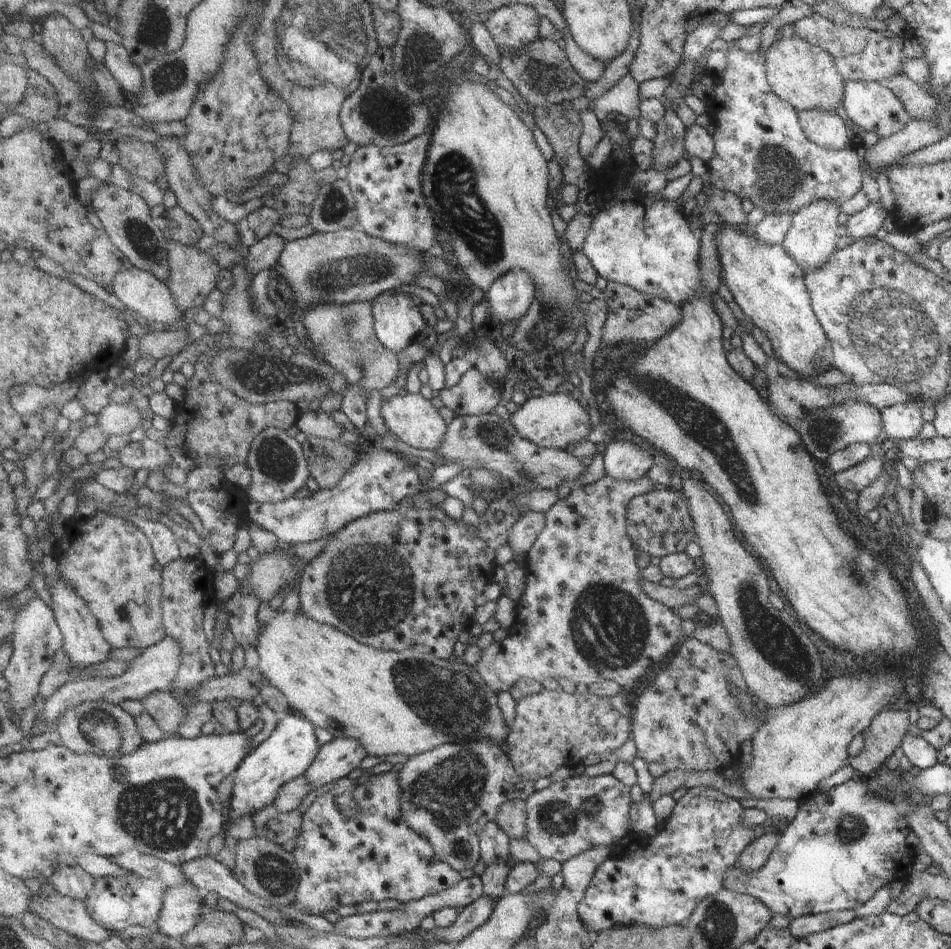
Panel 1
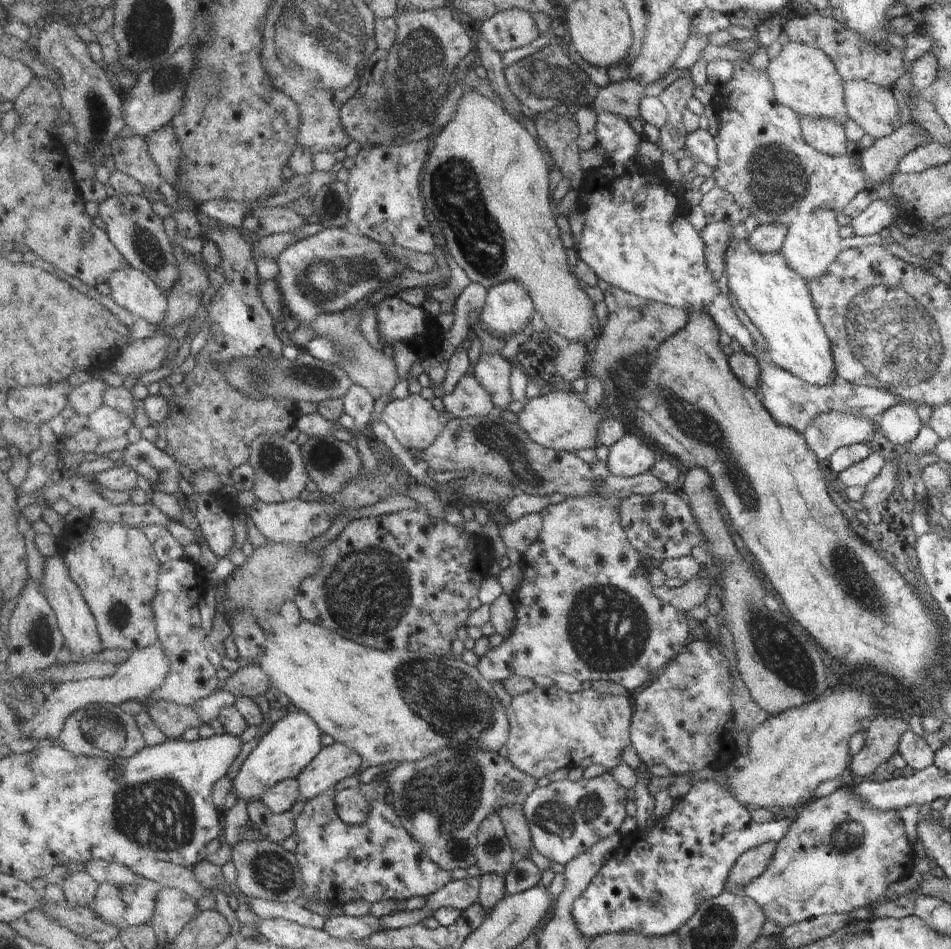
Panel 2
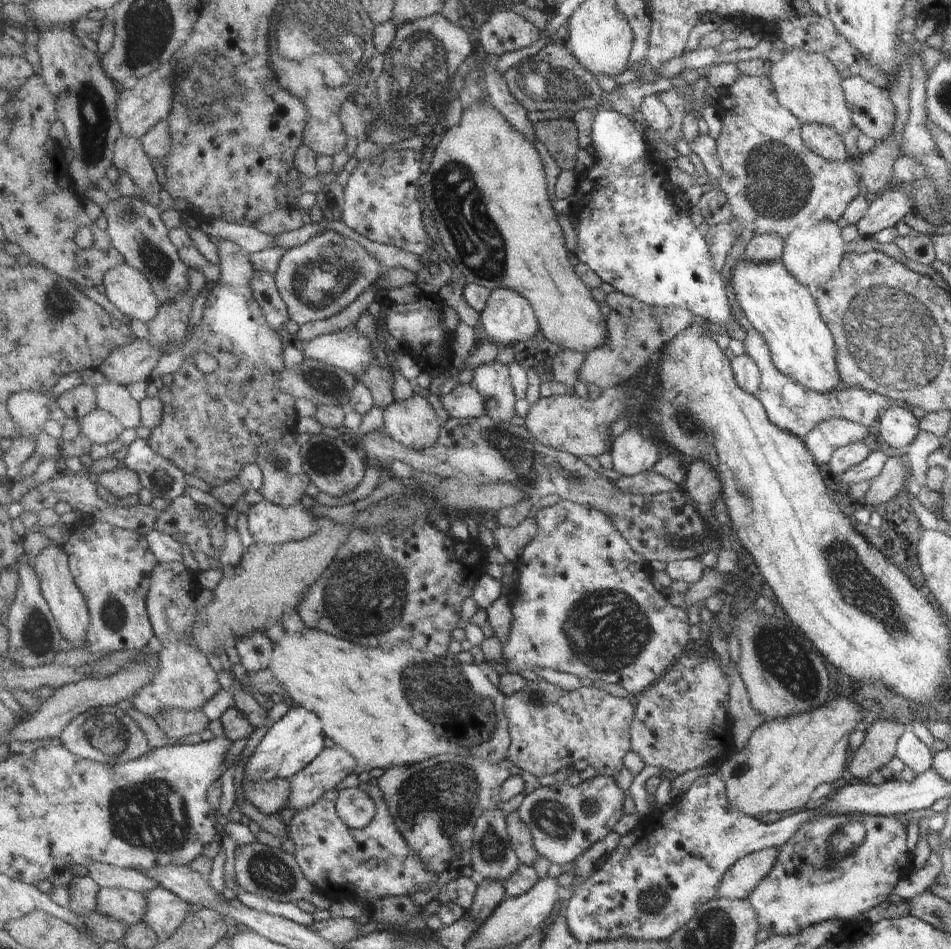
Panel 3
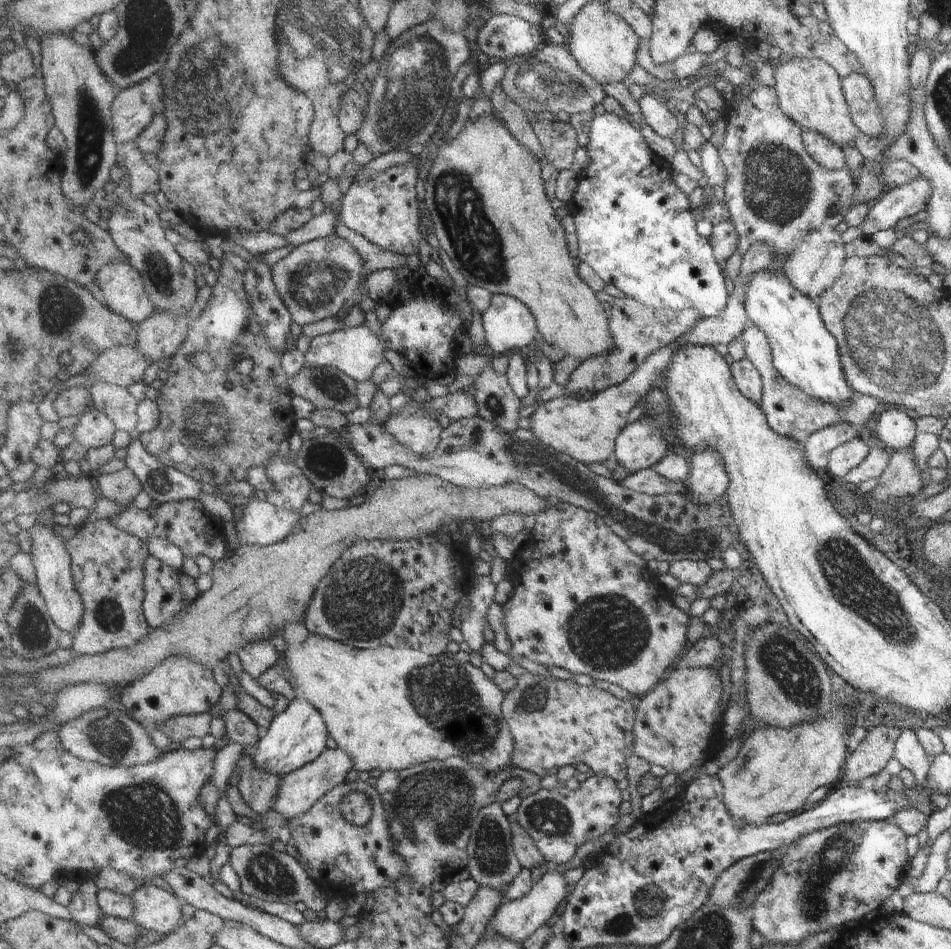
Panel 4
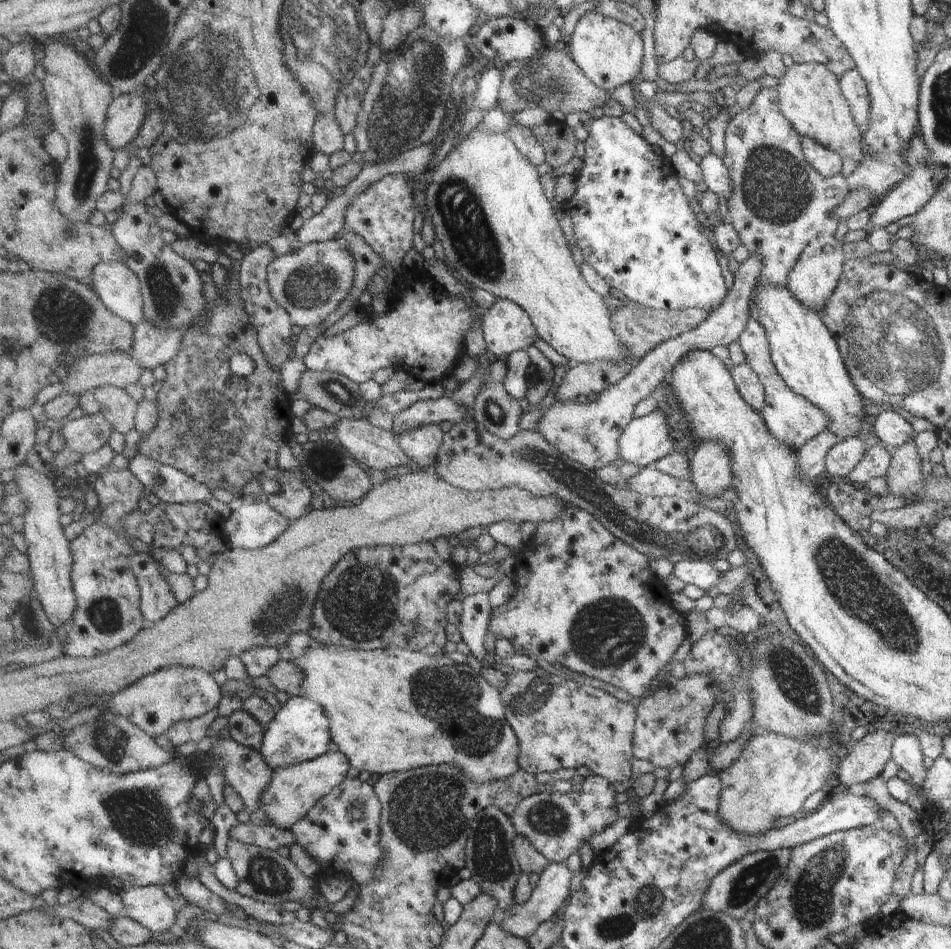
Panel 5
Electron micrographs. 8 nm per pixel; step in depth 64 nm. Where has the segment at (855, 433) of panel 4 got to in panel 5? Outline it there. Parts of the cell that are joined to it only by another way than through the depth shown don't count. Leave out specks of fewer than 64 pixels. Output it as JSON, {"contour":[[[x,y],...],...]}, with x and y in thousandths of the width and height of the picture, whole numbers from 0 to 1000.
{"contour":[[[869,452],[844,468],[838,476],[838,488],[842,501],[855,507],[858,506],[868,496],[868,483],[871,475],[885,465],[887,464],[884,459]]]}

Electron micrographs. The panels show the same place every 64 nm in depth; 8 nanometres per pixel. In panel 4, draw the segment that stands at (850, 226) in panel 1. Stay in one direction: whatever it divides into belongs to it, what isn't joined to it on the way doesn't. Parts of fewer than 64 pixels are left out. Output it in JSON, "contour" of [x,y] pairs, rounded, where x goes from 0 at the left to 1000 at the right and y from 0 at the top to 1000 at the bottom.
{"contour":[[[970,185],[957,194],[930,200],[914,218],[914,224],[905,236],[906,244],[916,250],[920,244],[938,241],[944,232],[955,230],[974,221],[974,215],[979,208],[977,192]]]}

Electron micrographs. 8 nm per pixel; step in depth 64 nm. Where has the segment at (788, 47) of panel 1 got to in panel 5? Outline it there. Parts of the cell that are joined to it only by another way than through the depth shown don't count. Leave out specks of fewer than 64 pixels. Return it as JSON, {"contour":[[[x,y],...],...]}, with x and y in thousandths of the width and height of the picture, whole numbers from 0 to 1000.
{"contour":[[[835,66],[818,81],[816,95],[819,99],[820,116],[842,143],[858,146],[885,166],[905,170],[910,165],[905,155],[907,141],[900,133],[891,105],[885,99],[882,82],[866,67]]]}

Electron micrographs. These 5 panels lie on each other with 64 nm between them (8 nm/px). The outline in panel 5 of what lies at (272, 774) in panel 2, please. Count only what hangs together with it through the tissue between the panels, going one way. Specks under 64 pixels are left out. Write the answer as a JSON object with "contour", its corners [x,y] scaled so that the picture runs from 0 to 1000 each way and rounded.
{"contour":[[[306,734],[280,768],[281,776],[273,792],[288,811],[320,805],[348,791],[348,757],[335,740],[324,734]]]}

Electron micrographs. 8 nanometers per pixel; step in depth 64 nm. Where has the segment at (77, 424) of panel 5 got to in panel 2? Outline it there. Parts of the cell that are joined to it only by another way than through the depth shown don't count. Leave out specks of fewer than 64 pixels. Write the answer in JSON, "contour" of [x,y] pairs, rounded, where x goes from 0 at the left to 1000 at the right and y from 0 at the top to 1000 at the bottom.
{"contour":[[[109,427],[95,438],[91,449],[98,451],[108,464],[123,463],[135,458],[141,451],[141,439],[126,431]]]}

